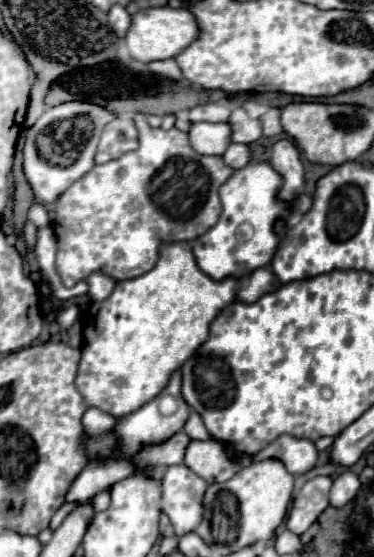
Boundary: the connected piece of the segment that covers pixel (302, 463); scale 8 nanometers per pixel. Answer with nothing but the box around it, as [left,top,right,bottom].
[253,436,317,476]

